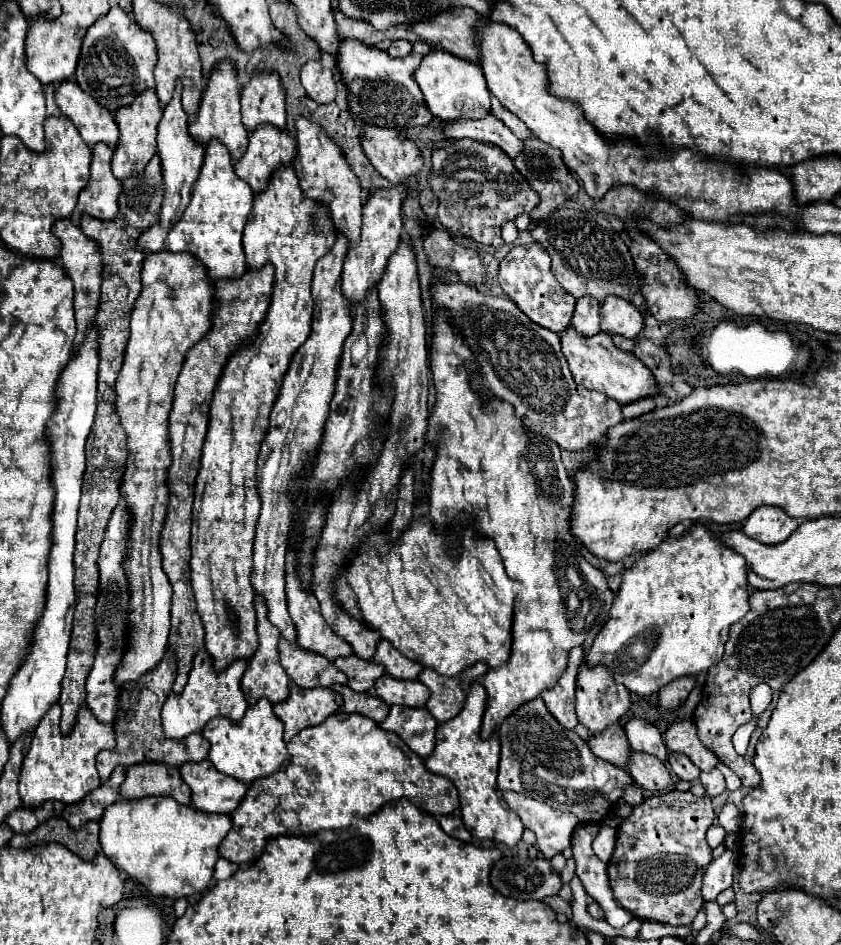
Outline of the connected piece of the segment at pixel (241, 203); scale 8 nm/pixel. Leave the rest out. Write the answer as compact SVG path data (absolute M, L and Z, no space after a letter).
M213 142L205 148L205 160L201 166L201 174L197 186L193 188L193 198L185 208L181 220L171 228L165 240L165 248L169 252L187 252L197 258L209 280L221 278L241 278L245 268L245 254L243 254L243 226L247 216L253 208L253 190L233 172L233 162L221 144Z

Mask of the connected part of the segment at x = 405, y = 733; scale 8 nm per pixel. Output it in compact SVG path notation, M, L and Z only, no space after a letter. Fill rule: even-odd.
M391 706L391 712L387 720L381 722L381 728L401 736L401 740L405 740L405 744L421 758L429 758L435 750L437 720L433 720L425 708Z

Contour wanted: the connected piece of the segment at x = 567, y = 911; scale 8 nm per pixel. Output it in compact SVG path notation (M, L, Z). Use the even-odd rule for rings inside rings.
M553 896L549 900L545 900L545 904L549 904L557 914L565 914L569 922L573 922L573 914L571 914L571 906L569 902L565 902L561 896Z

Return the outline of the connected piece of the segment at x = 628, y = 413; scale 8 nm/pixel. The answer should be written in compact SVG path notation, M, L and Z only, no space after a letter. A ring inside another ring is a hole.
M645 398L645 400L635 400L623 406L623 416L625 418L633 418L633 416L641 416L645 412L651 412L653 408L657 408L657 400L655 398Z

